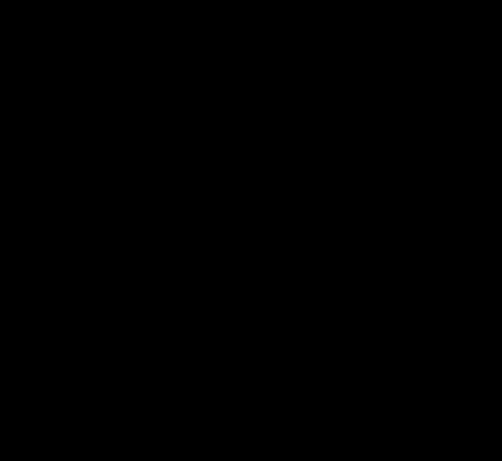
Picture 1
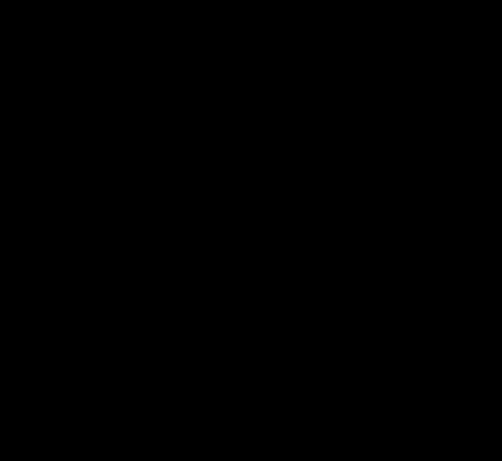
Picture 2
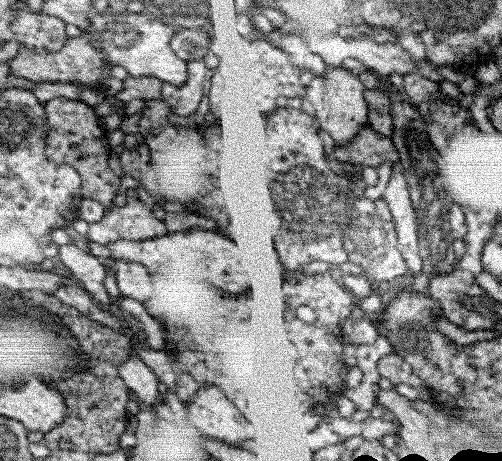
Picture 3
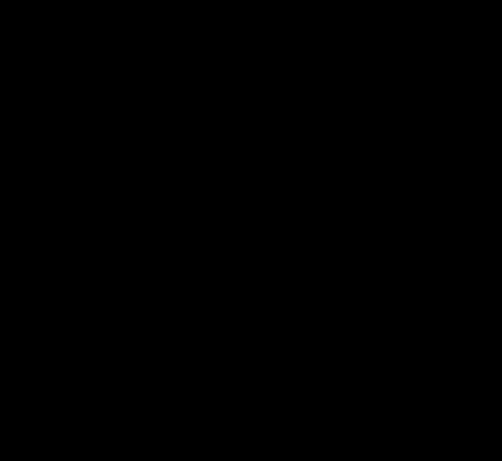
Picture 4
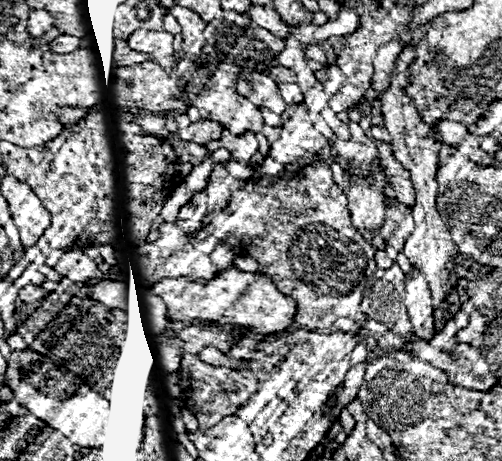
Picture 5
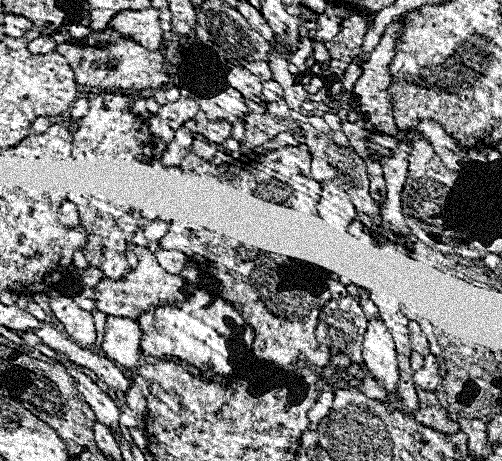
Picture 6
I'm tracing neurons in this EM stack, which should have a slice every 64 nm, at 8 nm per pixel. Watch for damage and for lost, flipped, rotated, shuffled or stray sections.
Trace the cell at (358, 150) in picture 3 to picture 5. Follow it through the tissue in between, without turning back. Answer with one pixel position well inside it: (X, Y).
(399, 223)

